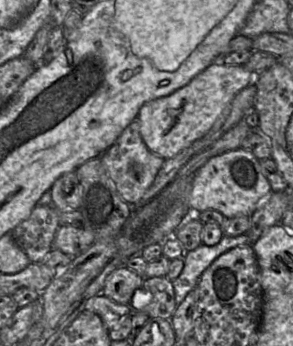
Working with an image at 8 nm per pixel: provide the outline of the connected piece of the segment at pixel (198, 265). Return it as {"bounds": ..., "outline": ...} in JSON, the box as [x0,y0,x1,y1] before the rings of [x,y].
{"bounds":[172,234,252,305],"outline":[[[246,234],[237,237],[223,235],[219,243],[213,246],[200,244],[196,249],[188,251],[183,258],[182,272],[172,281],[176,305],[182,303],[187,294],[195,289],[202,273],[218,256],[230,249],[244,245],[252,246]]]}

